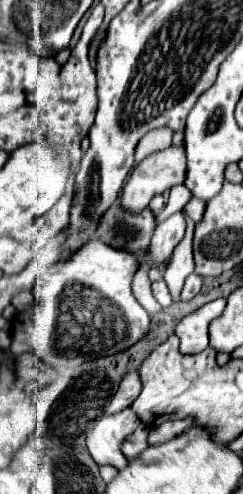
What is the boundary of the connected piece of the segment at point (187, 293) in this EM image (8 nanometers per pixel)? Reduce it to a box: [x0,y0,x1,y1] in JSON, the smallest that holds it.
[181,274,201,300]

